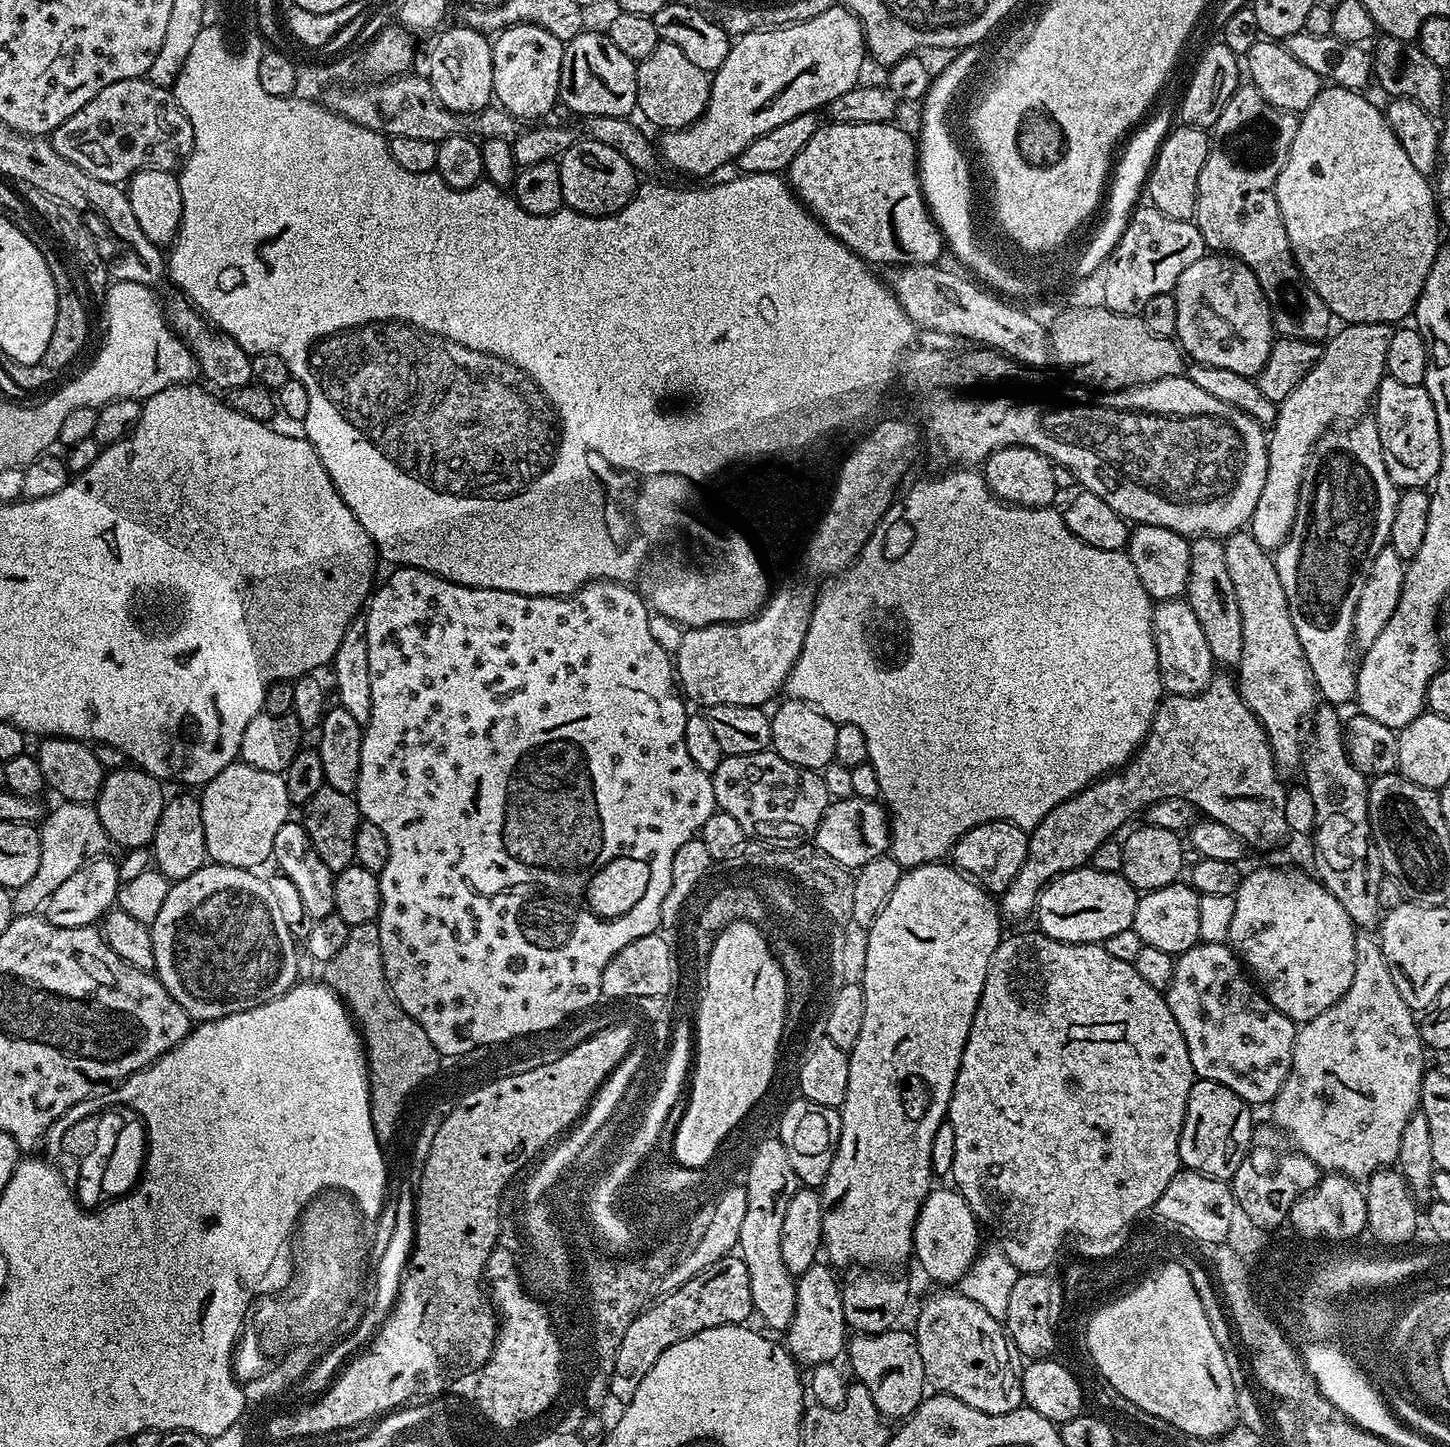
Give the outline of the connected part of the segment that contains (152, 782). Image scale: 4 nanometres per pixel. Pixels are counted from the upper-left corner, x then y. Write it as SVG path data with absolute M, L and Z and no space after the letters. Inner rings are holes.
M135 766L114 768L105 775L104 785L94 807L113 845L116 843L124 848L144 849L151 845L166 799L166 792L160 788L163 788L161 781Z

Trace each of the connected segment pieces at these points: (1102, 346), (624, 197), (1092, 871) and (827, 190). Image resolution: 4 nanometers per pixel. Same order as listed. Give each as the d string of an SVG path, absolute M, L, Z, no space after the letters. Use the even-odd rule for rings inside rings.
M1103 306L1062 313L1057 318L1056 325L1051 325L1050 335L1055 363L1069 368L1080 379L1077 381L1100 390L1133 388L1136 384L1149 384L1158 378L1181 375L1186 368L1186 356L1175 339L1154 334L1139 315L1120 316Z
M587 138L577 139L558 158L564 208L581 216L615 216L632 201L638 187L636 169L610 146Z
M1091 866L1075 868L1069 872L1062 872L1036 897L1036 911L1034 913L1035 927L1050 938L1058 942L1071 944L1099 944L1109 940L1114 934L1132 927L1134 910L1138 899L1138 890L1121 873L1103 872Z
M831 122L820 126L813 137L810 138L806 146L798 151L797 157L790 162L786 169L786 179L788 187L796 193L796 199L808 209L811 215L815 216L824 225L829 234L836 240L840 240L844 245L860 256L869 265L884 264L883 266L895 266L898 264L935 264L941 258L940 251L945 251L946 245L944 236L936 221L932 218L932 213L928 210L928 204L924 200L924 192L920 189L920 174L918 171L918 144L908 132L903 132L900 128L895 128L895 123L885 122L883 124L834 124Z

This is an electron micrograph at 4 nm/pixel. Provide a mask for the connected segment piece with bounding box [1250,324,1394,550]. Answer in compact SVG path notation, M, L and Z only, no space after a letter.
M1350 324L1341 327L1341 332L1331 337L1323 345L1320 357L1306 378L1290 390L1290 394L1278 405L1276 420L1270 425L1268 436L1268 469L1266 470L1266 486L1262 486L1262 494L1258 498L1258 506L1254 506L1254 514L1250 521L1250 531L1258 542L1258 546L1275 550L1283 544L1288 531L1296 517L1296 503L1300 497L1300 482L1304 477L1304 466L1312 448L1320 441L1321 436L1333 427L1335 420L1352 422L1363 417L1373 403L1380 381L1386 376L1386 350L1390 346L1390 338L1394 331L1390 324Z

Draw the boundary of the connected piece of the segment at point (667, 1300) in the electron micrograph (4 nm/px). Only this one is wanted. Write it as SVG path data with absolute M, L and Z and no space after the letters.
M728 1254L716 1260L706 1270L678 1286L678 1290L665 1292L659 1298L660 1301L649 1303L637 1314L622 1337L621 1345L614 1355L614 1364L606 1376L613 1401L632 1400L634 1390L638 1390L642 1378L646 1378L650 1366L654 1366L661 1354L674 1346L674 1342L697 1336L702 1330L714 1330L727 1324L744 1324L754 1316L748 1267L736 1254Z

